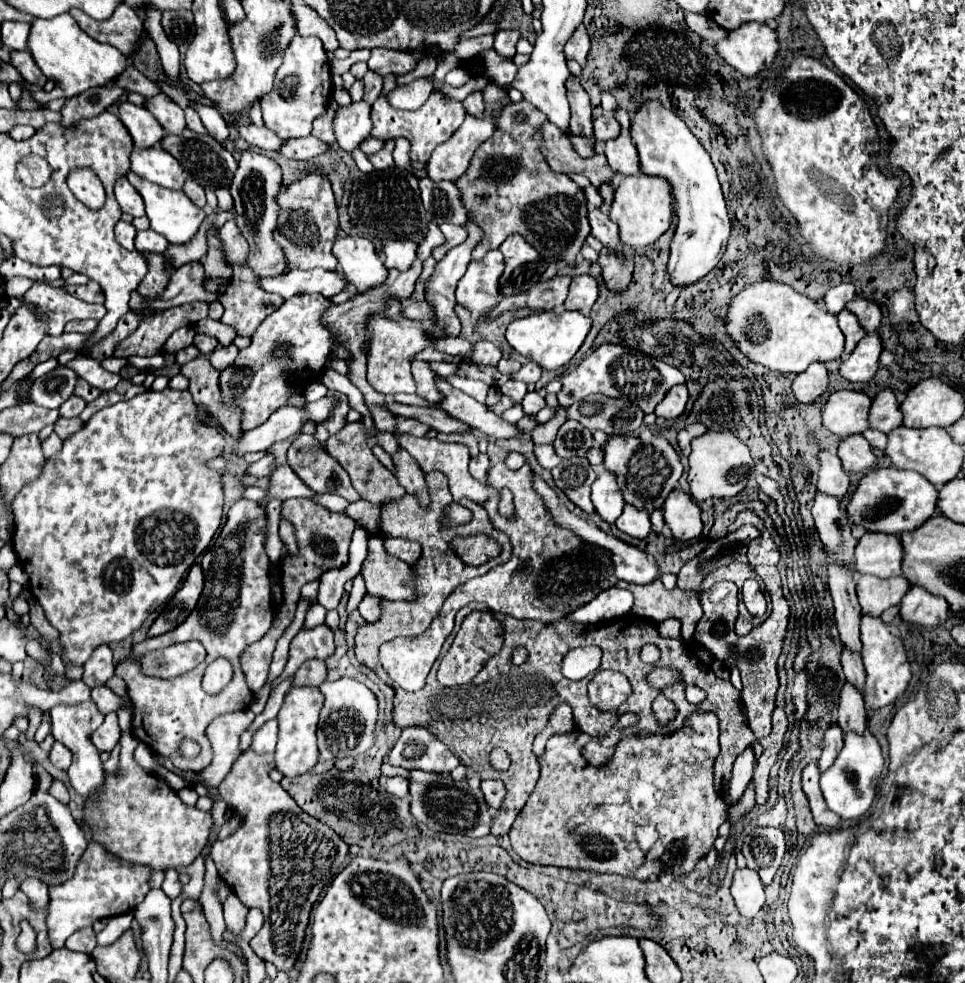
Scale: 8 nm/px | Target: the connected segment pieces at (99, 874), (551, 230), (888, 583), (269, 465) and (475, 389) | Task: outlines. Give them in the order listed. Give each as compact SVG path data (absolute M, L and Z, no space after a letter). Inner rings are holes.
M89 843L75 879L71 883L63 883L59 887L49 889L51 901L47 909L47 929L51 945L55 949L61 949L75 931L93 925L97 919L129 913L145 899L147 893L149 885L145 873L131 871L131 863L107 855L99 843Z
M525 99L523 101L519 101L519 103L511 103L511 105L505 105L503 107L503 111L501 111L501 117L499 117L499 125L497 125L497 129L495 129L495 133L485 141L485 143L481 143L479 145L479 149L475 151L475 155L471 157L471 163L469 163L469 167L467 167L467 171L455 181L455 187L461 191L461 201L463 201L463 207L465 207L465 211L467 211L467 223L479 223L479 227L483 229L483 237L481 237L481 241L473 247L473 251L471 251L471 257L473 259L481 259L489 249L497 249L509 235L521 235L531 247L535 247L537 251L539 251L539 255L547 261L547 263L555 263L557 259L559 261L563 261L563 263L567 263L569 267L575 267L577 265L577 255L579 255L579 251L581 251L581 247L583 247L583 243L585 243L585 239L587 239L587 235L591 233L591 227L589 227L589 219L587 219L587 199L585 199L585 191L583 191L583 187L579 187L569 175L565 175L565 173L555 173L549 165L547 165L547 159L543 157L543 153L541 153L541 141L543 141L543 137L541 137L541 125L547 121L547 115L543 113L543 111L539 111L535 105L531 105L531 103L527 103ZM515 113L523 113L527 119L525 119L525 123L515 123Z
M861 575L857 581L857 599L861 605L861 613L879 617L885 609L899 605L907 589L909 583L903 577L875 579L871 575Z
M265 455L261 461L257 461L257 463L249 465L245 475L251 475L251 477L257 477L257 479L261 479L261 477L267 477L267 475L271 473L271 469L273 469L273 457Z
M449 377L447 379L455 389L465 391L467 395L471 395L473 399L477 399L479 403L485 405L487 399L487 385L483 381L471 381L471 379L461 379L461 377Z

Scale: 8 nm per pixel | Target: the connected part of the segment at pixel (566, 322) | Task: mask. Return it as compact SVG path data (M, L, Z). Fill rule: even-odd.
M553 311L533 313L529 317L513 321L507 327L507 341L523 357L535 361L541 369L551 371L551 369L563 367L567 361L573 359L573 355L583 345L585 337L589 333L589 327L591 327L591 319L581 315L579 311L563 311L563 315L557 315Z

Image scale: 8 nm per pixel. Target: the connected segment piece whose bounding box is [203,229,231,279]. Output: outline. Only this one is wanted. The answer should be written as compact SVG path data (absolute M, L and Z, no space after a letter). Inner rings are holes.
M215 229L209 231L209 251L207 251L207 255L205 255L203 267L205 267L205 275L207 275L207 277L231 279L231 267L227 267L225 255L223 255L223 251L219 249L219 239L215 239Z

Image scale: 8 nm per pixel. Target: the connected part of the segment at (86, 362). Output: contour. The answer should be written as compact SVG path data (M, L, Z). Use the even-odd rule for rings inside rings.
M77 355L67 367L73 369L79 377L83 377L89 385L93 385L101 391L111 391L119 383L119 375L105 371L99 361L89 359L85 355Z

